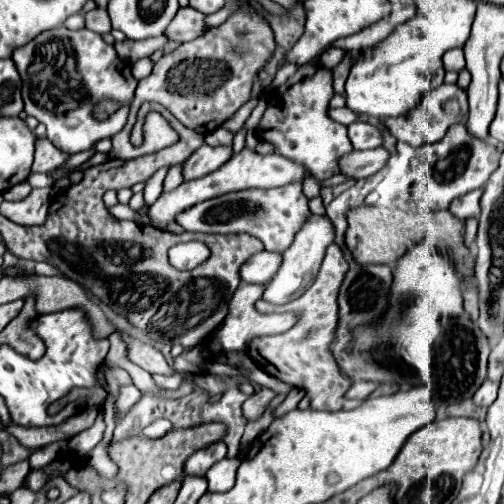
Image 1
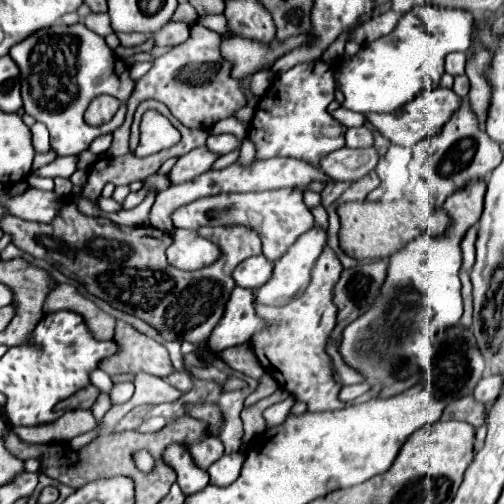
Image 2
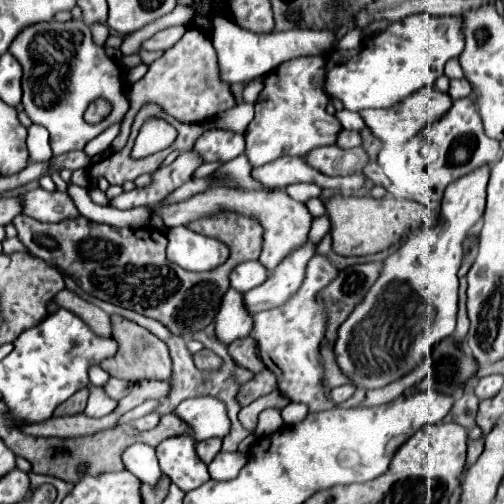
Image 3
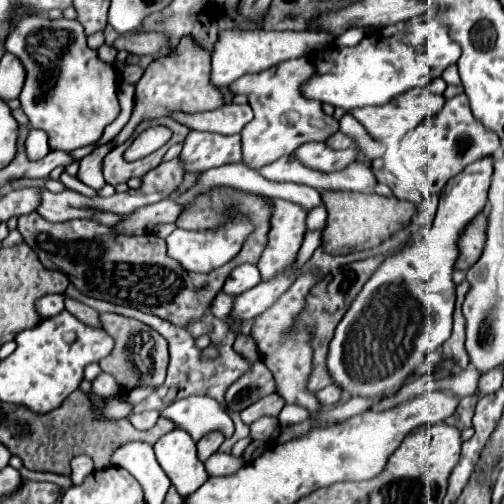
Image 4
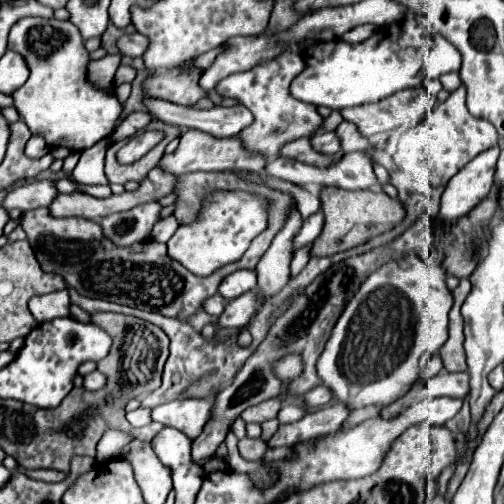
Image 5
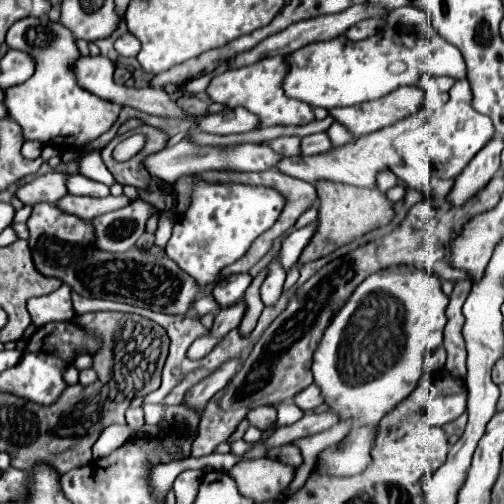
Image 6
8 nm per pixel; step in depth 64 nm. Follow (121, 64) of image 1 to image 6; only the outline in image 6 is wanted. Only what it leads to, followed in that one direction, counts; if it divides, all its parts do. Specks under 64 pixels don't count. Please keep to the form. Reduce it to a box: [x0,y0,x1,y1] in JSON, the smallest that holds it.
[4,18,120,148]

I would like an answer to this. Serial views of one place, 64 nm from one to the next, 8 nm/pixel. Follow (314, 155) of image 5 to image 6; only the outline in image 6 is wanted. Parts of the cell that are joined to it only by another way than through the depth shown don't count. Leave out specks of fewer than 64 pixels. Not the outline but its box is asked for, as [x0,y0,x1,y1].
[262,136,300,156]

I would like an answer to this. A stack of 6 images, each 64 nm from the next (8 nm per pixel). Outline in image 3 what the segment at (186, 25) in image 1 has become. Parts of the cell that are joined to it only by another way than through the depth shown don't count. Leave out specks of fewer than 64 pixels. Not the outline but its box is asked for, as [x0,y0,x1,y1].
[140,26,186,50]

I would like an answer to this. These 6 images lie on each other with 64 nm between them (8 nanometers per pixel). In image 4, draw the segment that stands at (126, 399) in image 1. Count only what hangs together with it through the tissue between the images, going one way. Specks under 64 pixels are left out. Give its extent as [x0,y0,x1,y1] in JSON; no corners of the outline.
[92,372,118,398]

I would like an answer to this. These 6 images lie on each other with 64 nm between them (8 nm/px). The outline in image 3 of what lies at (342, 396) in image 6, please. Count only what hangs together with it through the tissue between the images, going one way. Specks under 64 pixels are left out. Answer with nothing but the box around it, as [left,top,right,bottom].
[334,166,490,390]

